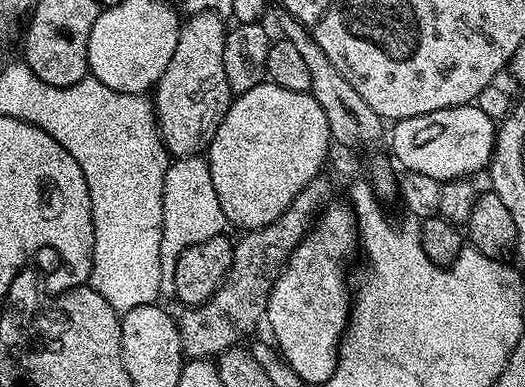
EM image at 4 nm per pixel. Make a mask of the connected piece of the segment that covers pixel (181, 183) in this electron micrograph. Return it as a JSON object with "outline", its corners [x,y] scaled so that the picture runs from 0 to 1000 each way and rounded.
{"outline":[[[392,406],[333,408],[320,426],[310,478],[305,762],[333,757],[330,703],[337,703],[345,651],[352,651],[352,641],[368,641],[368,630],[383,630],[383,620],[406,620],[406,610],[427,602],[434,584],[429,548],[421,548],[421,517],[413,517],[413,486],[406,486],[406,455]]]}

